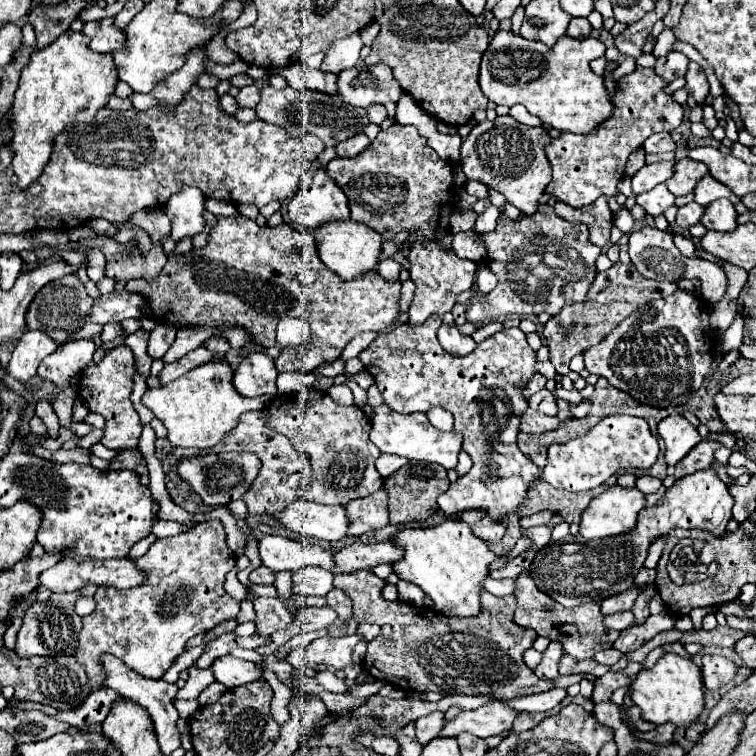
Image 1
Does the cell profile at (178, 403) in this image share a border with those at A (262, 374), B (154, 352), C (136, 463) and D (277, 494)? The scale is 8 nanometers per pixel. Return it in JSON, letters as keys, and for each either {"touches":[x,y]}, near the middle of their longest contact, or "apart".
{"A":{"touches":[241,394]},"B":"apart","C":"apart","D":{"touches":[235,425]}}

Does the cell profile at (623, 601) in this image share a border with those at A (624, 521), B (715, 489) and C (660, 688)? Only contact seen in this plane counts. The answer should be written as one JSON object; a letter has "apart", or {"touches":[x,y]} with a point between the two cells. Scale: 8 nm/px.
{"A":"apart","B":{"touches":[615,594]},"C":"apart"}

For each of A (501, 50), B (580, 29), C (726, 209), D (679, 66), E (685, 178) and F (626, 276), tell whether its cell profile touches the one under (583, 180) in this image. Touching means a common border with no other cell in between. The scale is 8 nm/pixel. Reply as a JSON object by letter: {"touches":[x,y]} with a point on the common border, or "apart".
{"A":{"touches":[595,126]},"B":"apart","C":"apart","D":{"touches":[660,75]},"E":"apart","F":"apart"}

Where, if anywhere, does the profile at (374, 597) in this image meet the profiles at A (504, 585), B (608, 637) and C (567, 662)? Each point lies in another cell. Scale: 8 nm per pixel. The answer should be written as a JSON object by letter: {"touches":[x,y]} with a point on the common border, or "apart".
{"A":{"touches":[495,594]},"B":{"touches":[513,614]},"C":{"touches":[571,674]}}

